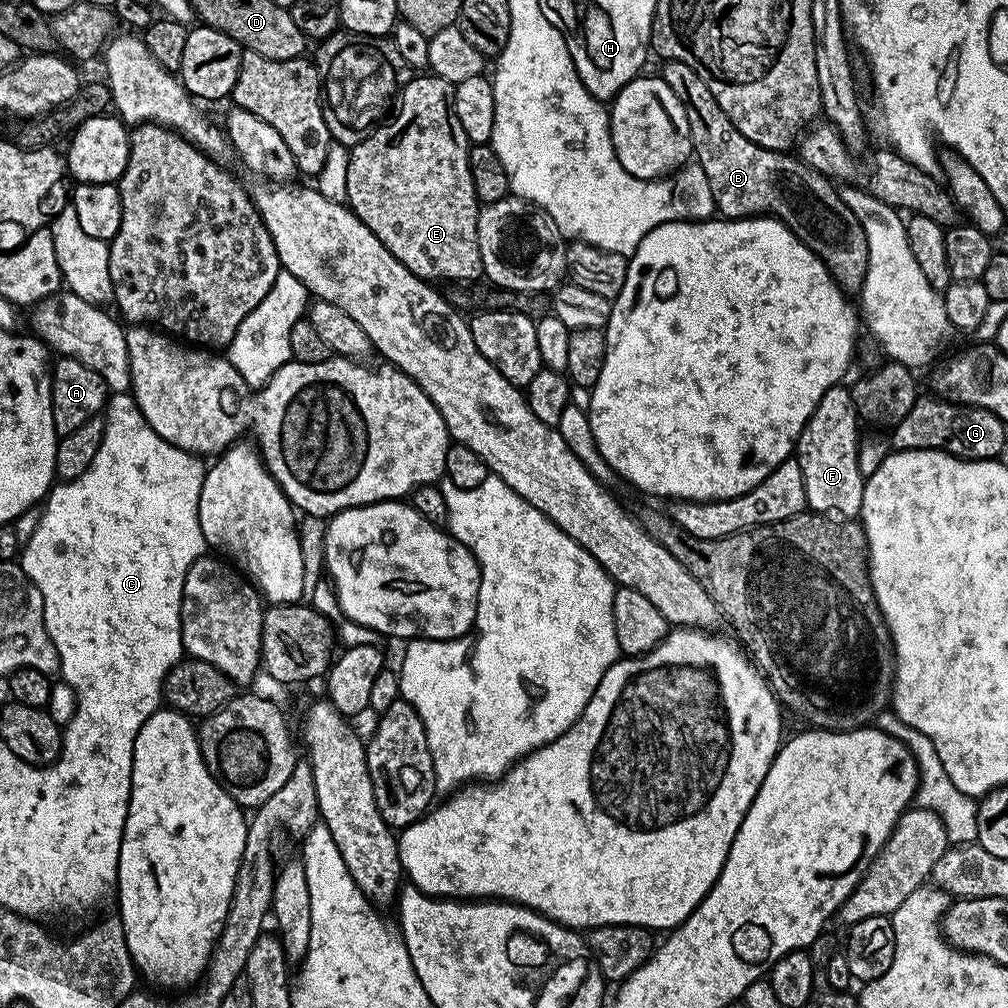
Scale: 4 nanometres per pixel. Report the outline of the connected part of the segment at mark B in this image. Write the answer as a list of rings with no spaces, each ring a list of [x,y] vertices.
[[[665,60],[662,67],[662,79],[666,86],[670,86],[670,90],[674,90],[674,94],[678,94],[678,102],[682,102],[686,110],[686,122],[690,122],[692,151],[710,182],[716,212],[730,220],[747,220],[753,216],[773,216],[775,220],[781,220],[803,244],[810,246],[810,250],[818,254],[818,258],[822,258],[822,262],[845,293],[859,293],[864,286],[864,275],[868,269],[868,243],[864,227],[858,222],[854,210],[850,210],[850,206],[846,206],[841,198],[840,188],[829,177],[823,176],[795,155],[763,148],[750,142],[750,138],[738,134],[734,122],[726,118],[720,103],[714,98],[714,94],[710,94],[708,83],[698,78],[698,74],[694,74],[694,70],[686,66],[686,62]]]

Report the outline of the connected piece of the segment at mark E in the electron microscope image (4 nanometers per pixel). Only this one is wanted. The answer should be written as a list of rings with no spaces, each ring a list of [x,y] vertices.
[[[431,74],[413,75],[399,95],[398,107],[391,119],[381,123],[374,131],[368,133],[359,144],[351,145],[349,169],[346,177],[347,207],[351,208],[352,213],[374,233],[378,242],[382,242],[382,246],[386,246],[386,250],[390,250],[390,254],[394,254],[394,258],[398,258],[398,262],[402,262],[402,266],[406,266],[406,270],[413,272],[420,280],[429,282],[437,282],[436,280],[476,282],[468,280],[481,279],[484,276],[482,254],[478,250],[478,214],[482,205],[474,194],[474,182],[470,178],[469,147],[462,125],[458,123],[458,114],[454,114],[454,85]]]

